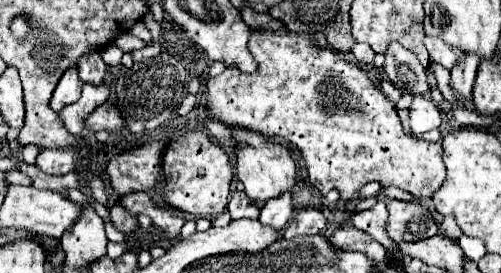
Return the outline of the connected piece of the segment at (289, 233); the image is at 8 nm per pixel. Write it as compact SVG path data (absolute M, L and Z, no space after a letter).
M303 210L285 228L283 238L313 236L313 234L323 234L325 230L327 230L327 218L319 210Z

